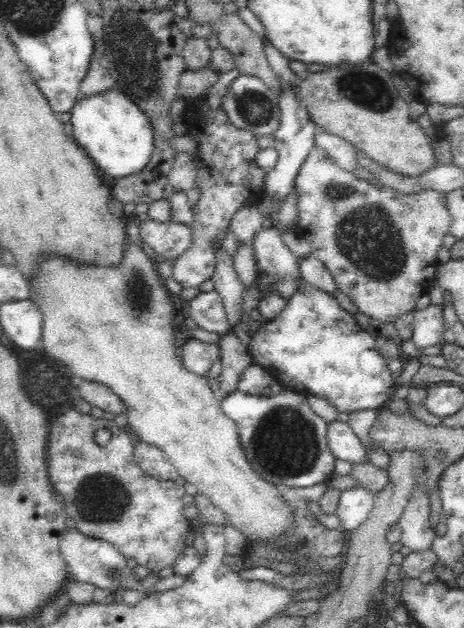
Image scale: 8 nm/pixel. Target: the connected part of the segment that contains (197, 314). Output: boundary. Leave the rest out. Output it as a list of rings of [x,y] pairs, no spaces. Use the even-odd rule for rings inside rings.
[[[215,290],[200,292],[189,303],[190,317],[199,325],[198,328],[224,335],[229,332],[230,324],[227,320],[226,310]]]

